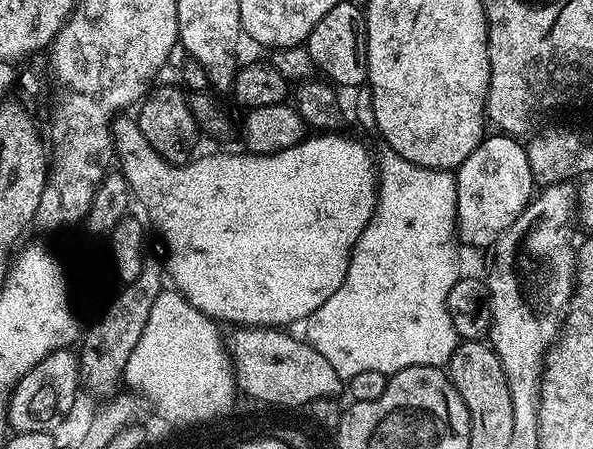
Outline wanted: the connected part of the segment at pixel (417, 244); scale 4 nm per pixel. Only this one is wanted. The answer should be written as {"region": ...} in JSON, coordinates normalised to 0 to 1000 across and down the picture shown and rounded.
{"region":[[[646,327],[636,341],[636,445],[632,450],[632,477],[626,483],[621,501],[614,503],[605,517],[605,528],[597,535],[597,552],[592,557],[592,575],[589,577],[589,595],[582,604],[582,621],[575,630],[575,639],[568,639],[568,648],[562,648],[562,657],[555,657],[555,666],[548,666],[548,675],[541,675],[541,684],[535,684],[535,693],[528,693],[514,717],[518,744],[514,757],[535,782],[541,782],[541,791],[548,791],[548,802],[562,817],[562,826],[568,826],[568,835],[580,844],[589,844],[595,835],[602,835],[607,826],[642,826],[654,835],[676,826],[683,817],[696,817],[698,813],[739,813],[740,815],[740,590],[727,604],[727,630],[723,639],[713,639],[710,617],[686,617],[676,608],[690,604],[690,577],[680,572],[717,572],[713,563],[707,563],[713,550],[723,550],[723,581],[740,586],[740,555],[737,546],[727,537],[744,537],[744,514],[757,514],[767,508],[767,472],[771,470],[771,416],[767,414],[767,385],[750,376],[725,376],[723,372],[710,372],[703,363],[690,363],[690,354],[676,354],[676,345],[669,345],[669,336]]]}

